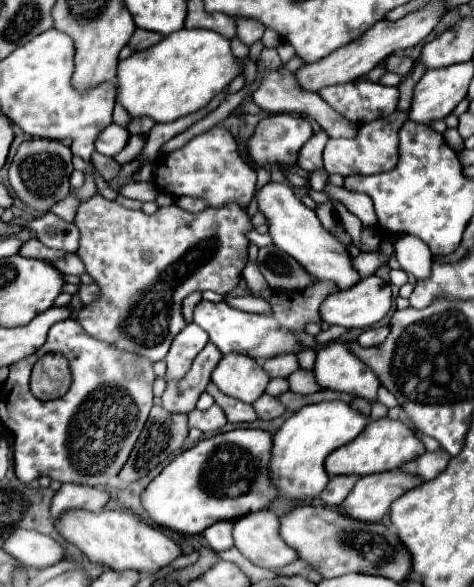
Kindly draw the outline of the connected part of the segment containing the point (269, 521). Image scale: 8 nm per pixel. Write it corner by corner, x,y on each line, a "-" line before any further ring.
270,511
248,513
234,521
234,545
258,567
286,567
298,559
298,553
282,543
278,523
280,519

